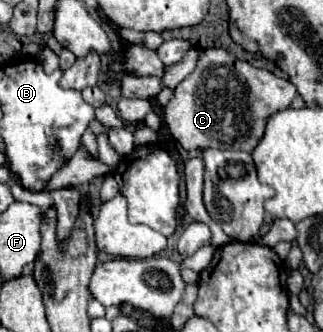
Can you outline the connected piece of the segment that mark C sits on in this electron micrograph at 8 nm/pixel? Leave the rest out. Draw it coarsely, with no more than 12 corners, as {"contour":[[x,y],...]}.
{"contour":[[201,52],[165,122],[185,150],[253,152],[289,80]]}

